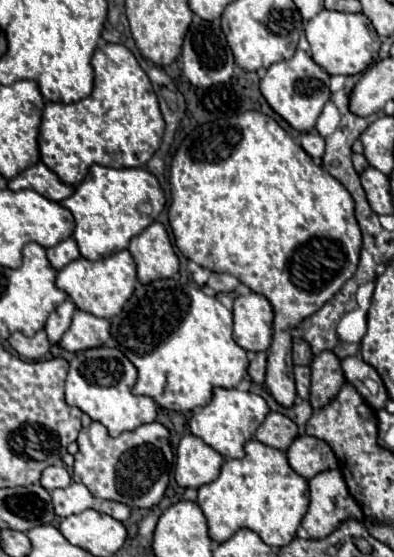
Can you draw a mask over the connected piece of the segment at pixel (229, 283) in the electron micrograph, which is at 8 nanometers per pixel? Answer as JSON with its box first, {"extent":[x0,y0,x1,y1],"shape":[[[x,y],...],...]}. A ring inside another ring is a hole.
{"extent":[207,273,239,293],"shape":[[[211,273],[209,281],[207,281],[207,287],[211,287],[215,293],[219,293],[219,291],[229,293],[229,291],[233,291],[237,285],[239,285],[239,281],[237,281],[233,275],[221,275],[221,273]]]}

